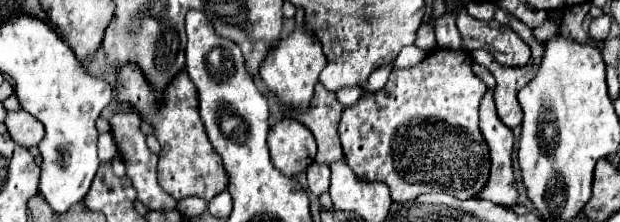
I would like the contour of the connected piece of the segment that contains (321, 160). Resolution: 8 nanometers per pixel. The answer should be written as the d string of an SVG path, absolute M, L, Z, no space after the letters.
M317 82L311 108L305 114L293 114L293 118L305 124L317 140L317 156L315 156L317 164L331 164L343 158L343 150L337 134L341 112L343 106L337 102L335 92L325 90L325 86Z

